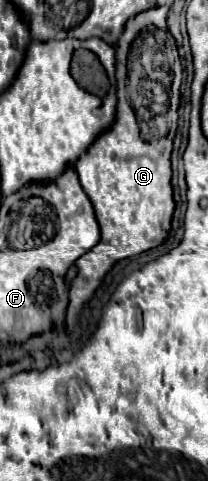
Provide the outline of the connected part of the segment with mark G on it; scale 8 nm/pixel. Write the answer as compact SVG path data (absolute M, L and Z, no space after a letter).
M130 35L122 37L116 43L116 79L118 79L116 119L104 131L104 135L96 137L96 141L80 155L78 163L74 165L78 179L94 205L102 237L98 245L94 245L88 253L78 257L74 263L78 267L78 275L74 277L68 293L70 299L66 311L68 327L74 327L82 311L82 305L92 297L102 277L116 261L158 247L166 239L170 229L170 219L174 213L174 199L172 199L172 185L170 185L170 177L172 177L170 153L172 153L172 141L176 133L176 119L174 119L174 111L166 113L166 127L160 127L160 133L158 135L152 133L150 139L142 137L142 131L138 127L136 115L128 103L128 93L126 93L128 57L130 57L132 43L134 41Z

